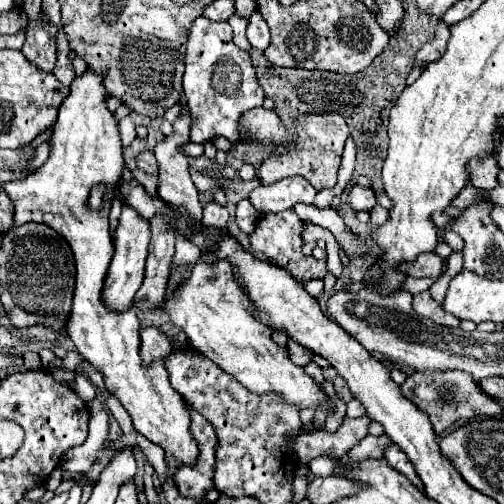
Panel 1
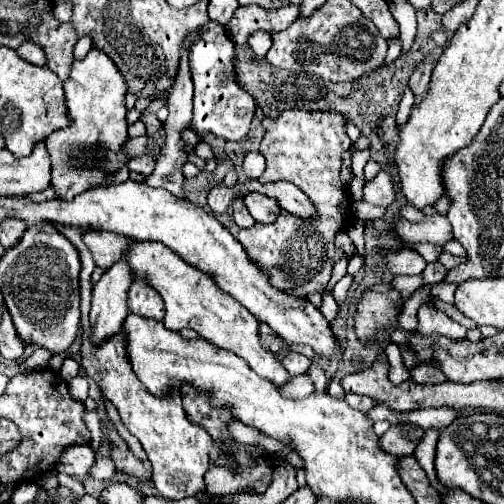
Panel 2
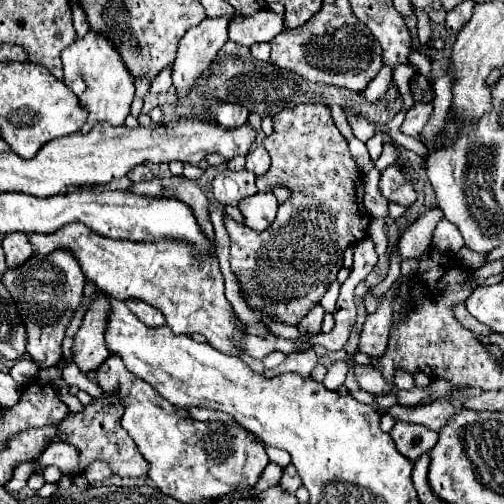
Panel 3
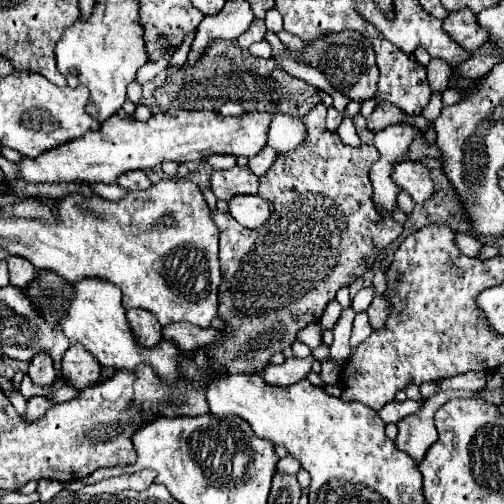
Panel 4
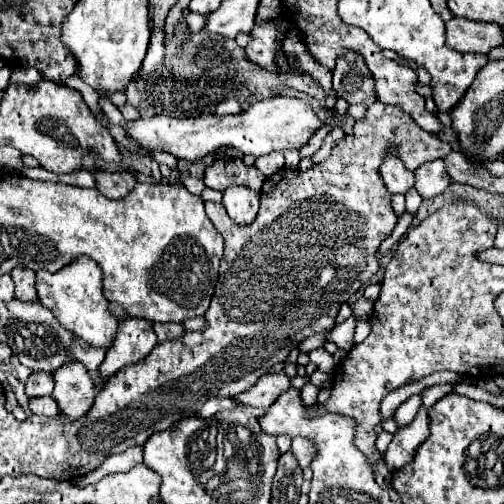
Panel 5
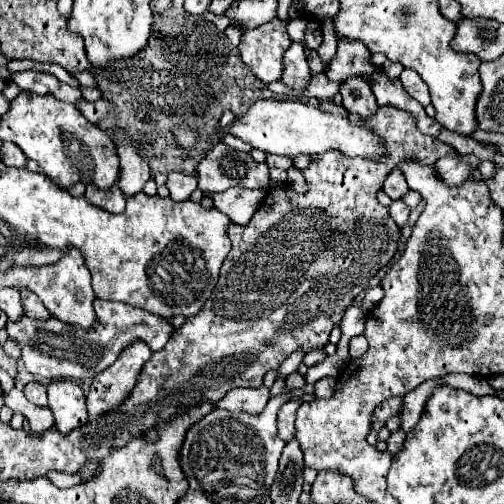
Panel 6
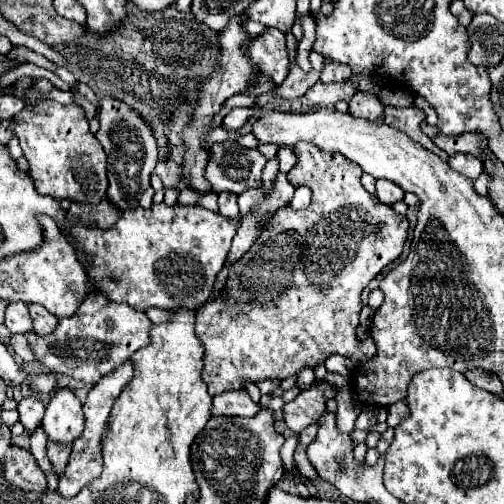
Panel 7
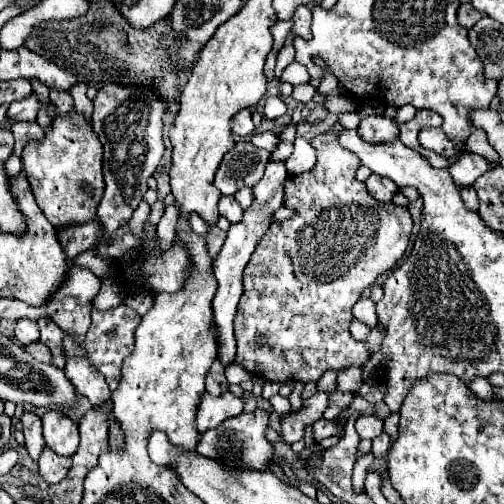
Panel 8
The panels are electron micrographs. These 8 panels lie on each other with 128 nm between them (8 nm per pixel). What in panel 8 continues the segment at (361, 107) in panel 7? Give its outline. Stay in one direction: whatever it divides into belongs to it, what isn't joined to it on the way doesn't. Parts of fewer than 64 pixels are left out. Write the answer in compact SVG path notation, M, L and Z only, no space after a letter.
M370 114L360 120L358 134L364 136L364 140L368 142L388 142L398 138L398 126L392 118Z

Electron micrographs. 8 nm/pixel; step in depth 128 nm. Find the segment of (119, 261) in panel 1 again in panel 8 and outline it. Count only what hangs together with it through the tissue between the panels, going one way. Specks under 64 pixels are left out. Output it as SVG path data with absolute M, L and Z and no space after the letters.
M48 410L42 416L44 424L44 440L50 450L54 450L60 456L72 456L80 442L78 424L68 418L64 412Z

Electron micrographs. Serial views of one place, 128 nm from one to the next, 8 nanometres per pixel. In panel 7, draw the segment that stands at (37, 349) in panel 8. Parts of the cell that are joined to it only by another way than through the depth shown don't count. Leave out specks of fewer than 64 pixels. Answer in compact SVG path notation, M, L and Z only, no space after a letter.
M20 334L20 336L12 336L10 338L10 348L14 350L14 354L18 356L18 358L22 358L24 362L32 362L34 358L32 358L32 352L30 352L30 346L28 346L28 342L26 342L26 338Z

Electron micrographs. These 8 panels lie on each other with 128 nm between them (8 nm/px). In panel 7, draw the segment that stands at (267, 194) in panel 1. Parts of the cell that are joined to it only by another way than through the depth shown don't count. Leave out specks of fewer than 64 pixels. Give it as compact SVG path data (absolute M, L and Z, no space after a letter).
M220 192L218 194L218 208L220 208L220 214L222 216L228 216L228 218L236 218L240 212L238 212L238 196L232 196L232 192Z

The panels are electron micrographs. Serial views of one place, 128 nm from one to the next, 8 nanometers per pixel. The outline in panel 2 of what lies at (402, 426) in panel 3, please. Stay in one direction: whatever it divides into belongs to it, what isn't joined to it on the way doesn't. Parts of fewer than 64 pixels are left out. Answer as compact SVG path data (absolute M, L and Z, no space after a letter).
M390 426L388 432L384 432L380 438L378 438L378 444L380 448L386 452L386 454L392 454L392 456L406 456L406 454L412 454L416 444L420 442L420 438L424 436L424 430L416 428L408 428L404 426Z

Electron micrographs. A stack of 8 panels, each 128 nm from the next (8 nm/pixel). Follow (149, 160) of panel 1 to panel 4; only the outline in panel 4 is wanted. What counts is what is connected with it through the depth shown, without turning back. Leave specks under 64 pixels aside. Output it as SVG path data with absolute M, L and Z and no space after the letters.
M142 170L126 172L126 174L124 174L124 176L120 176L116 182L118 182L120 186L128 188L128 190L146 190L146 188L150 188L150 186L152 186L150 178L148 178L148 176L146 176L146 172L142 172Z

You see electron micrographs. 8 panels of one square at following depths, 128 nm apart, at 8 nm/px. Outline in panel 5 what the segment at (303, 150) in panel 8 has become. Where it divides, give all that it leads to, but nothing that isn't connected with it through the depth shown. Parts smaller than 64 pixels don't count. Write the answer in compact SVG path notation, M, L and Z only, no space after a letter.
M272 152L272 154L266 154L262 158L256 158L254 166L264 174L264 176L270 176L274 172L278 172L282 166L284 166L284 156L280 152Z

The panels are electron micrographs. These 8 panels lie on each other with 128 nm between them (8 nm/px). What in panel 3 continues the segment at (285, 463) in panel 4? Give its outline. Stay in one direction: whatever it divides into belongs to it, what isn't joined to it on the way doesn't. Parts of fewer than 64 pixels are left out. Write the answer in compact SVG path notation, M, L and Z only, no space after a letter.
M270 462L270 464L264 468L264 472L262 472L262 476L260 476L260 480L258 480L258 484L250 490L252 496L258 496L258 494L262 494L266 488L276 486L278 480L280 480L280 476L282 476L282 468L280 468L278 464L272 464L272 462Z

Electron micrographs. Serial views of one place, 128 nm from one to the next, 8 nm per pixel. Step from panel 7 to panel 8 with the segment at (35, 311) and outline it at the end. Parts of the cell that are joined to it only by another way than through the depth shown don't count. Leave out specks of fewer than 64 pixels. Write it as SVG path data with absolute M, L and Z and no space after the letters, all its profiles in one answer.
M40 318L38 326L40 326L40 342L44 342L52 350L52 358L54 358L56 368L64 368L64 356L60 352L64 334L60 332L60 326L48 318Z

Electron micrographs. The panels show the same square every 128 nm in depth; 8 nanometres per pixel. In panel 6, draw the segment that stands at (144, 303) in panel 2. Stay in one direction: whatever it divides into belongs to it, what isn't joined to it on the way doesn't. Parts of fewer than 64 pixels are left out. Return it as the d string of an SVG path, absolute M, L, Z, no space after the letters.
M134 340L128 348L124 348L124 352L120 352L110 368L94 376L88 392L88 420L110 412L130 394L136 384L136 376L150 356L152 350L142 340Z

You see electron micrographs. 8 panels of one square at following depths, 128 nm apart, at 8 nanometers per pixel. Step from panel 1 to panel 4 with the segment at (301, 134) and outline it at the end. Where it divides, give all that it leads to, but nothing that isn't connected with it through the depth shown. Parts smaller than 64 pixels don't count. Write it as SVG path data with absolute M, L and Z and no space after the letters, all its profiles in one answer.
M322 102L300 120L306 126L304 142L290 152L280 152L272 168L260 176L260 196L274 202L272 218L260 228L248 230L238 226L230 214L212 212L212 220L220 230L222 284L218 294L218 312L228 324L226 342L214 342L198 350L196 362L204 364L204 360L210 360L212 370L224 370L226 366L226 372L230 374L260 372L272 354L292 346L300 328L322 316L326 304L334 300L338 288L350 284L350 276L362 276L368 270L362 266L364 258L374 262L378 252L392 244L402 232L402 224L394 222L392 218L382 218L372 204L368 170L378 160L376 148L352 148L342 144L336 132L326 130L326 106Z

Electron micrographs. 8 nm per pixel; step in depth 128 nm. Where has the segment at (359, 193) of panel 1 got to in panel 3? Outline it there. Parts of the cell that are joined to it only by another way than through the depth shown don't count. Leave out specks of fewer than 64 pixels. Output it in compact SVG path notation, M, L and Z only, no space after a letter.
M394 164L388 166L380 176L380 194L386 200L396 202L396 204L406 206L406 208L416 200L416 192L414 192L410 180Z

